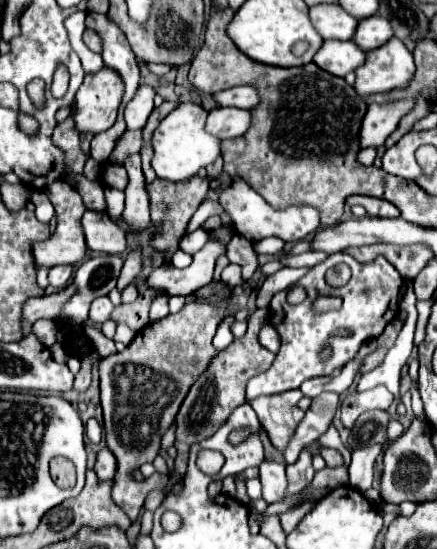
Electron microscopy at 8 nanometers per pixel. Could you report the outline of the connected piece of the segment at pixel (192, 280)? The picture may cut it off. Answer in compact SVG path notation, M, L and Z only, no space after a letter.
M208 242L200 252L196 252L194 262L184 270L178 270L172 264L162 264L154 268L152 274L148 276L148 286L154 290L166 290L172 296L174 294L190 296L200 286L212 282L216 258L224 252L226 248L220 246L220 242Z

